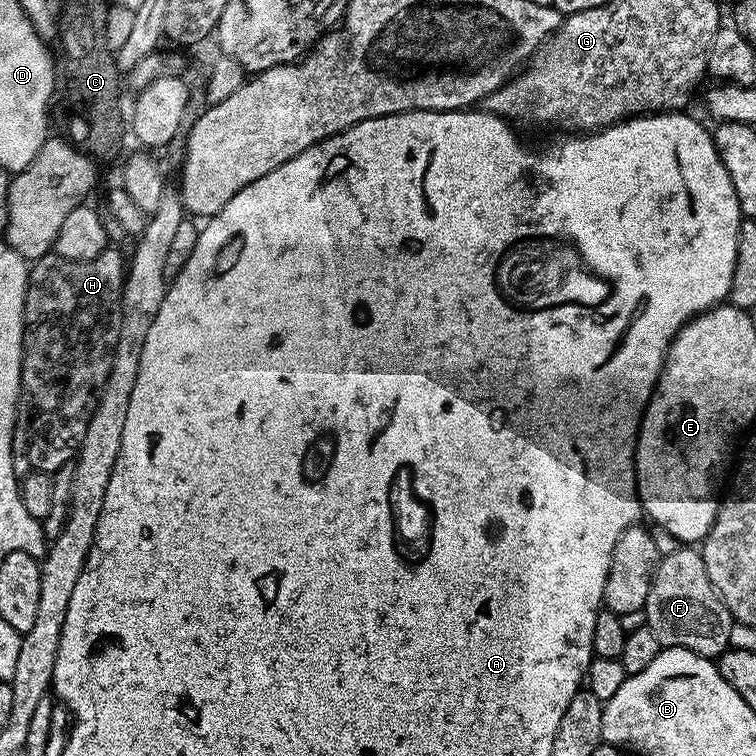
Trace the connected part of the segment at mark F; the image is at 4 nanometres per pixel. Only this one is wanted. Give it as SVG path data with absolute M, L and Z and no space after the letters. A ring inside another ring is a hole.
M678 546L674 554L661 556L656 566L656 573L650 586L650 594L646 598L642 609L646 626L654 630L658 642L666 648L685 648L699 656L719 658L730 647L730 630L734 623L728 607L720 601L719 594L710 582L710 574L706 574L706 562L703 555L695 547Z

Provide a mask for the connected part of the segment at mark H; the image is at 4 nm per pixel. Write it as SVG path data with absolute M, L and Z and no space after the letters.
M111 246L104 249L98 258L93 260L67 260L55 254L49 254L35 261L28 269L28 289L24 299L24 365L20 371L20 407L16 410L16 425L12 435L12 469L17 477L23 478L30 472L46 472L56 474L63 464L71 465L76 459L76 453L82 446L82 438L86 438L86 426L92 417L96 406L96 397L100 387L106 382L112 365L112 349L116 335L120 329L120 299L124 293L124 277L126 275L126 260L117 248Z

